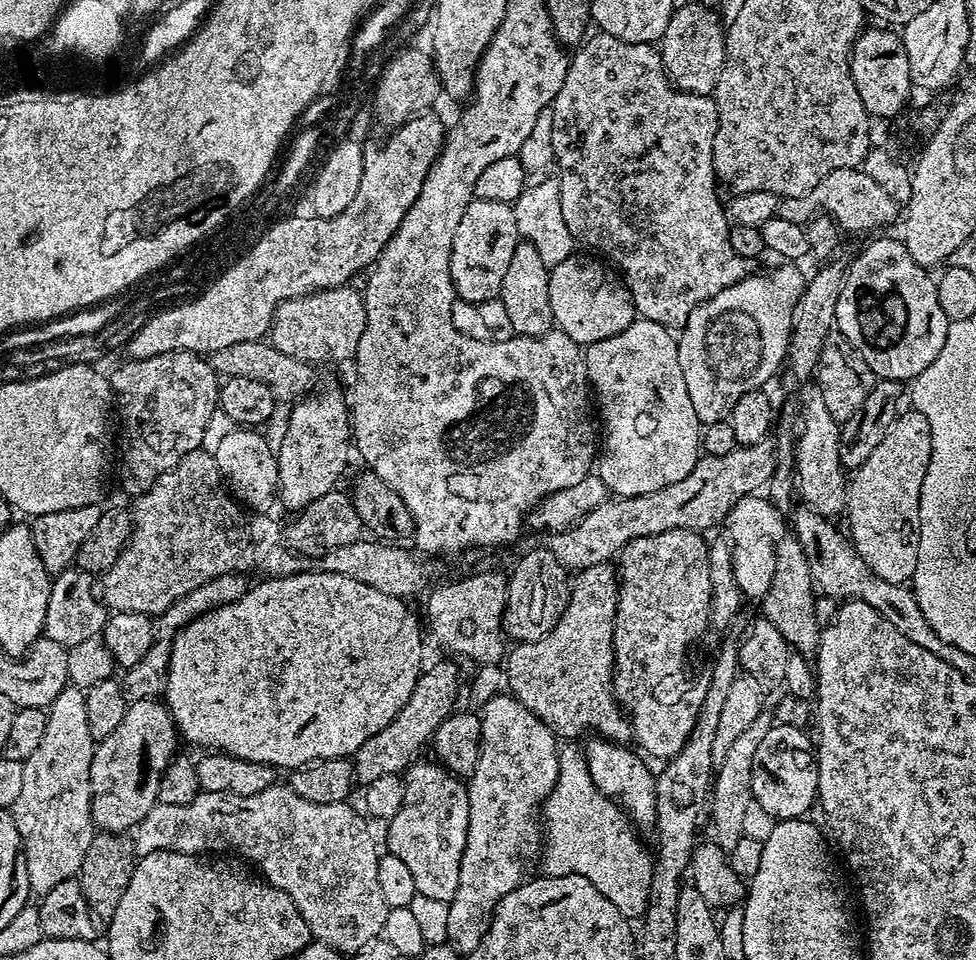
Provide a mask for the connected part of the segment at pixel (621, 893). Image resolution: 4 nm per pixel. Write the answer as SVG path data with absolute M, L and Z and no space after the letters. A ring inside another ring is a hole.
M579 747L560 748L560 769L554 790L544 800L542 809L542 855L539 857L539 871L545 876L565 876L578 874L585 876L622 914L633 922L639 921L648 908L648 897L652 895L653 853L636 837L637 829L630 823L628 815L616 801L603 796L590 778L590 770L584 761L584 753Z

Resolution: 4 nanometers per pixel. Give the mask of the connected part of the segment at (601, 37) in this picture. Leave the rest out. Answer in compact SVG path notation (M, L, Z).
M602 31L589 35L571 53L566 82L562 82L562 90L558 90L550 107L553 112L554 168L560 171L558 179L562 190L562 218L566 226L570 226L570 234L577 245L585 244L586 247L601 252L596 254L605 261L613 260L617 264L615 267L627 284L637 313L643 319L658 322L669 330L680 330L699 304L706 303L716 294L721 294L722 290L734 286L739 280L750 275L754 268L753 261L734 254L734 246L730 246L728 237L728 214L722 200L720 204L719 194L716 193L718 181L714 170L714 134L718 130L718 110L715 99L711 95L699 96L676 87L669 80L664 63L660 61L659 51L653 45L622 42L622 38L614 38Z

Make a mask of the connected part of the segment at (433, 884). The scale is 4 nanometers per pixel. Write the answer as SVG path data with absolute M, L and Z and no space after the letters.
M414 763L403 773L404 801L398 814L387 821L387 851L394 858L402 858L410 874L414 874L419 895L447 902L458 890L458 870L462 866L462 850L466 850L466 830L470 826L468 785L439 763L422 763Z

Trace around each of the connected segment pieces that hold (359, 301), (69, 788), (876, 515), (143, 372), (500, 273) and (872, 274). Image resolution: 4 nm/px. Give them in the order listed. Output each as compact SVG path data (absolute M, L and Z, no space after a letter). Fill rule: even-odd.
M359 287L324 288L320 292L311 292L298 298L283 300L276 307L270 329L270 342L282 354L293 356L296 360L348 360L351 361L358 350L358 342L362 339L362 330L366 330L366 306L364 293Z
M64 688L46 709L46 731L38 750L24 761L22 790L10 809L22 841L22 872L28 875L28 884L36 894L54 890L58 882L77 875L94 835L90 794L94 741L90 722L86 722L84 693L83 688Z
M907 411L897 415L874 454L851 473L846 505L847 531L862 562L866 562L878 578L895 584L908 584L918 566L922 478L926 478L932 449L926 414Z
M167 352L152 358L142 358L141 360L128 358L125 361L125 364L118 365L113 372L110 372L110 383L114 397L114 412L115 415L120 415L120 484L129 492L129 497L135 498L141 496L146 490L150 490L150 486L154 486L154 482L158 482L158 478L162 478L162 474L166 474L166 470L178 466L178 462L183 456L201 447L203 434L206 431L206 426L209 425L210 416L218 408L221 389L218 384L216 388L218 373L214 371L211 363L203 355L195 352Z
M472 199L470 206L466 206L466 214L462 214L462 222L458 222L458 230L454 230L450 250L450 278L457 297L471 304L497 299L510 257L521 240L511 204Z
M903 239L896 240L872 240L856 257L853 258L852 264L847 265L844 274L844 285L842 286L842 294L838 294L838 310L836 311L835 331L840 333L848 340L850 346L860 349L862 358L865 359L870 370L876 378L882 380L894 380L897 382L911 382L915 380L918 374L922 374L922 370L926 370L926 366L930 366L930 362L934 362L934 358L938 358L938 350L942 350L942 342L946 342L946 334L948 333L948 325L950 321L946 318L942 306L938 303L938 290L936 289L936 280L933 273L929 269L923 268L918 262L914 262L914 258L910 258L910 250L906 250Z

